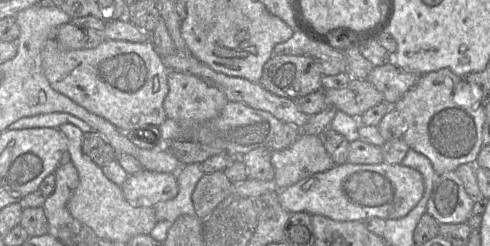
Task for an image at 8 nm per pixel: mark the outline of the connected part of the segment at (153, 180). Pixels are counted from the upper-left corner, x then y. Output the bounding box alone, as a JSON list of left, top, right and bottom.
[120,170,178,204]

